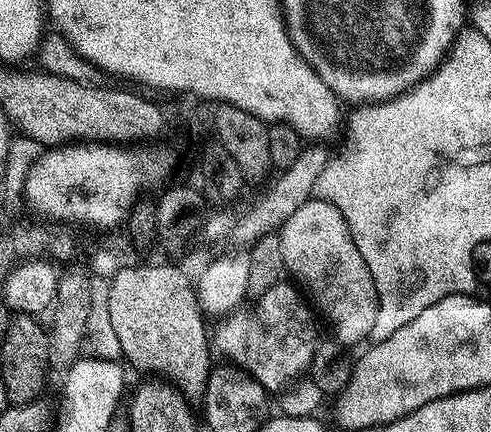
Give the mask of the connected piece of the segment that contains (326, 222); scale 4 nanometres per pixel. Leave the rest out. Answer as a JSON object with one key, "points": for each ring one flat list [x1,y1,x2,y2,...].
{"points":[[309,199,283,223,278,237,285,272,294,276,293,284,305,294,320,317,322,312,334,332,333,340,343,347,365,342,376,324,376,283,372,283,372,271,368,271,368,263,364,263,364,255,360,255,360,247,356,247,337,204,333,200]]}

